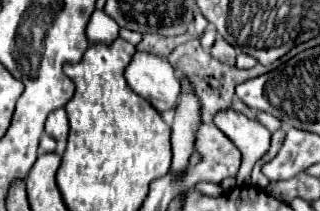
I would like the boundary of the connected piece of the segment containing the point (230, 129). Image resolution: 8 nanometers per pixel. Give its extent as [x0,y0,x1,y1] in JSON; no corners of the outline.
[213,109,271,185]

